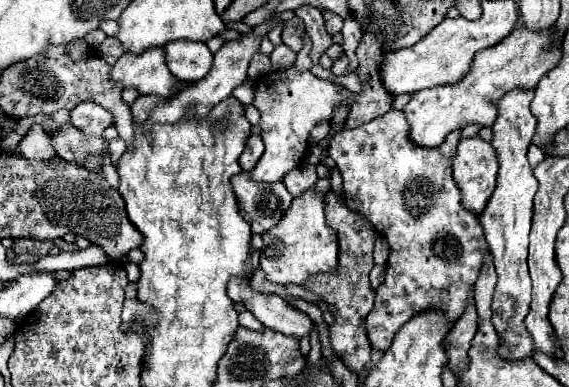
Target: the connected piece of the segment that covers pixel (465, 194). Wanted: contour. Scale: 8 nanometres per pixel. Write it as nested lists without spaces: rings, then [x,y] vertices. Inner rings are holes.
[[[479,136],[461,140],[453,158],[453,180],[461,192],[461,204],[481,214],[495,190],[497,158],[495,148]]]

